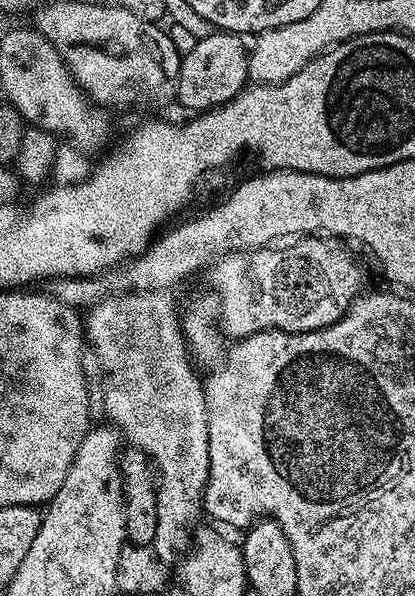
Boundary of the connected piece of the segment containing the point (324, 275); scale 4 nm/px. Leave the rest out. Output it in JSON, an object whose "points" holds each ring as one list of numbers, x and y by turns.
{"points":[[310,236,289,244,292,244,289,248,269,246,254,248,250,252,225,252,207,269,213,288,211,291,222,301,218,324,225,337,243,338,271,328,283,332,309,332,325,328,343,318,349,306,365,291,364,268,344,249,347,247,339,239]]}

